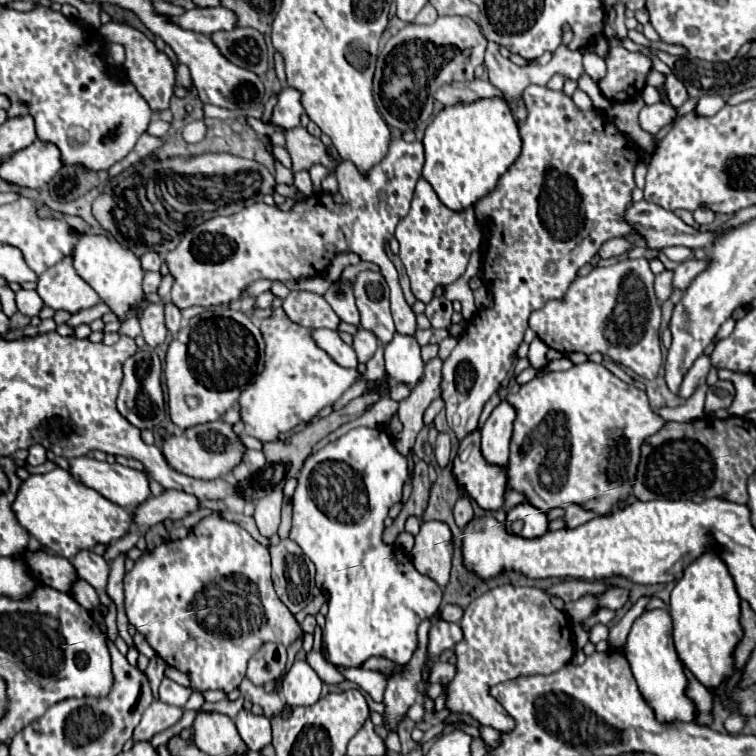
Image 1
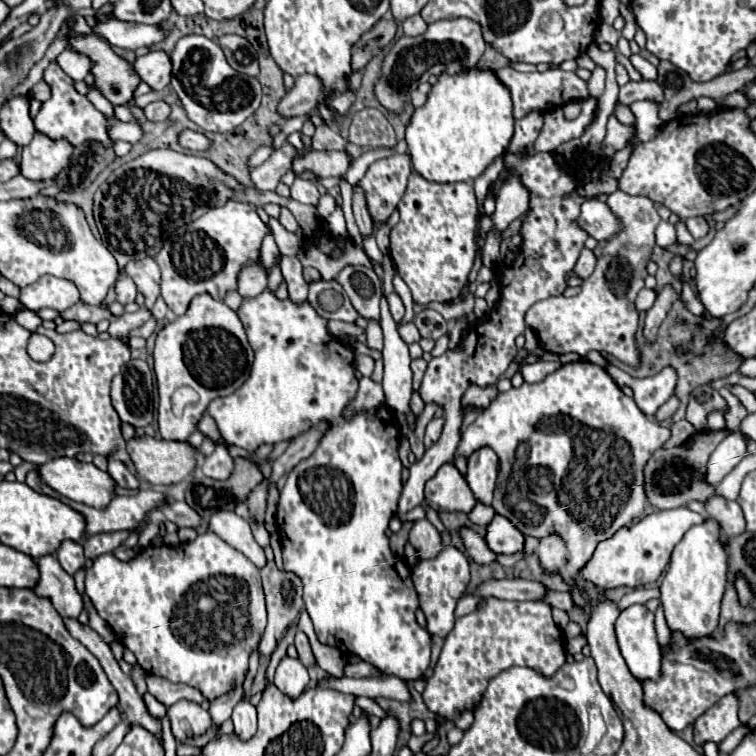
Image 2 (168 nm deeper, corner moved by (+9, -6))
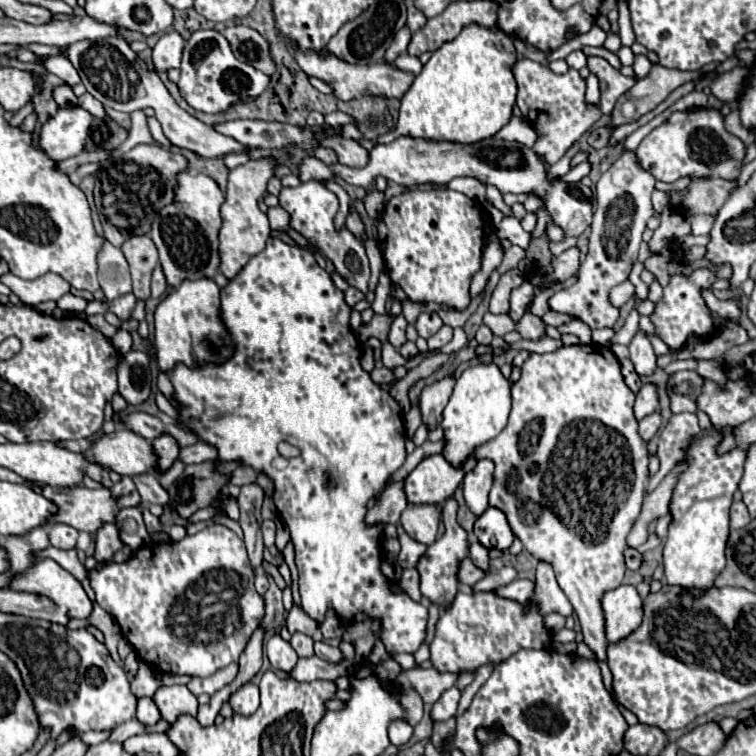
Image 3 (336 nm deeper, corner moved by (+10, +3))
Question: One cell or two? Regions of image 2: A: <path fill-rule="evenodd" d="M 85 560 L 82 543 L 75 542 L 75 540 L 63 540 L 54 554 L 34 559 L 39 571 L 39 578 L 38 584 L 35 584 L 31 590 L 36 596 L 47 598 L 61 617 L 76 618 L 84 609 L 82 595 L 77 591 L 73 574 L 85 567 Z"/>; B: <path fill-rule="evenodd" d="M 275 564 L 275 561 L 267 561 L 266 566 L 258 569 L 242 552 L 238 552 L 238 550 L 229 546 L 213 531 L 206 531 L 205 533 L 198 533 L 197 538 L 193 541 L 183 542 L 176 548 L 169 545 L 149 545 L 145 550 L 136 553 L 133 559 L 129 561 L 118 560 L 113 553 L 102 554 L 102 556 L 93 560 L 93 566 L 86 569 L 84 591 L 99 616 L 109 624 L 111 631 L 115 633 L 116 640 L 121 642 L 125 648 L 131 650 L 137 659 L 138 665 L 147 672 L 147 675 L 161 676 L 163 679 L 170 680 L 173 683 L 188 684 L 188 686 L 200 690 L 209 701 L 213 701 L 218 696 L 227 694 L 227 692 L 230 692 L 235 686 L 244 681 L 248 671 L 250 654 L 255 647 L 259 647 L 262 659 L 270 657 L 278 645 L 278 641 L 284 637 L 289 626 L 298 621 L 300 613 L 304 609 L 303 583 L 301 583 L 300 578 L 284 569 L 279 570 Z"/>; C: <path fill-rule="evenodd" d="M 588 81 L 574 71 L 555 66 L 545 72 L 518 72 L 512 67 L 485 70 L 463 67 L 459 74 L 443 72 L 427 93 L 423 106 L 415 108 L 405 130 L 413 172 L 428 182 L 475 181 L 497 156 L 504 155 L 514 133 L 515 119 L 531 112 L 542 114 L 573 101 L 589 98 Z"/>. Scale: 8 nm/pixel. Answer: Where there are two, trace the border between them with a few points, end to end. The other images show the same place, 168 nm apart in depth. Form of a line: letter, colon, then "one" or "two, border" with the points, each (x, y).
A: two, border (54, 554), (58, 563), (72, 576)
B: two, border (260, 569), (259, 576), (265, 601), (266, 620), (265, 627), (257, 644), (258, 646)
C: two, border (496, 71), (498, 79), (509, 90), (512, 114), (516, 118)

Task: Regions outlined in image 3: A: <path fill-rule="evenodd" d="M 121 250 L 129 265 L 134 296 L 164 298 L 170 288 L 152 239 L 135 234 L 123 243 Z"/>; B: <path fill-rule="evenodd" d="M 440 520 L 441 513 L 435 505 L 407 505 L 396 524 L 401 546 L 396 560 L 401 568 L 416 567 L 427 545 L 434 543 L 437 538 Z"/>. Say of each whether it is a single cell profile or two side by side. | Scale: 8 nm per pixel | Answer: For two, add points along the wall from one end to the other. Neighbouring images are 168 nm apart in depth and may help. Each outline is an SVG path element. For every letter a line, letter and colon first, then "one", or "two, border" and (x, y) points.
A: two, border (158, 264), (150, 276), (150, 296)
B: two, border (399, 522), (403, 530), (411, 538), (426, 545)

